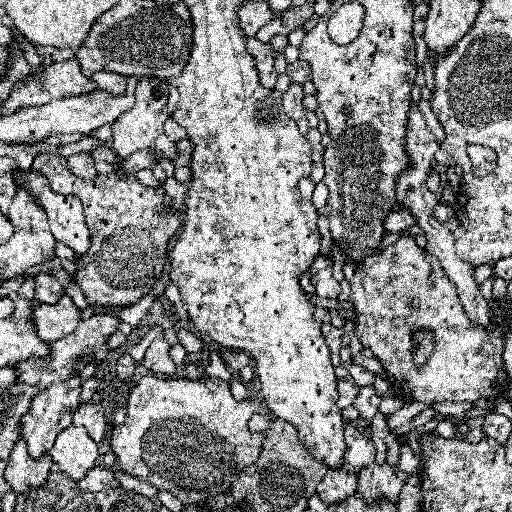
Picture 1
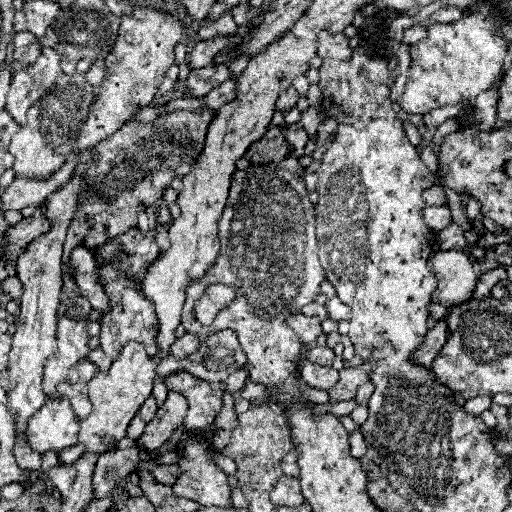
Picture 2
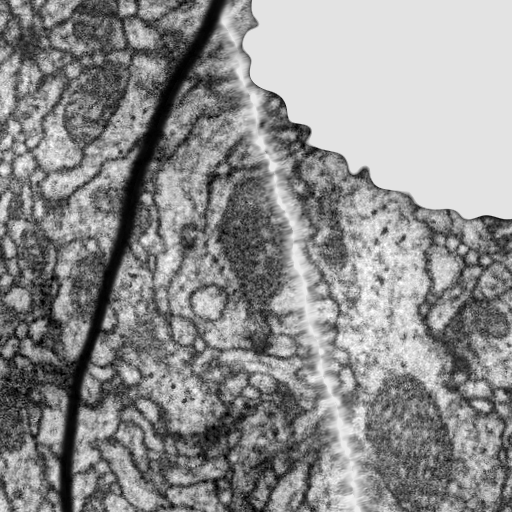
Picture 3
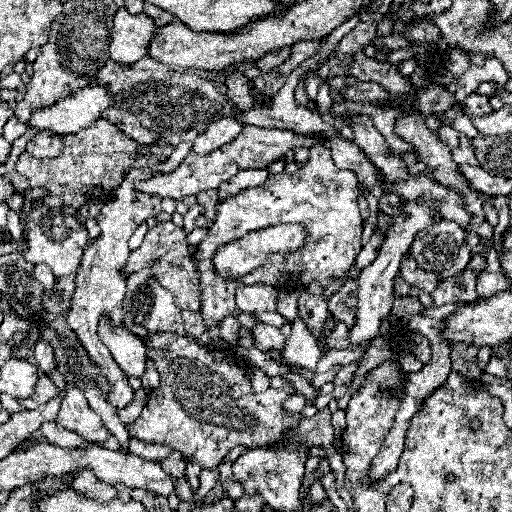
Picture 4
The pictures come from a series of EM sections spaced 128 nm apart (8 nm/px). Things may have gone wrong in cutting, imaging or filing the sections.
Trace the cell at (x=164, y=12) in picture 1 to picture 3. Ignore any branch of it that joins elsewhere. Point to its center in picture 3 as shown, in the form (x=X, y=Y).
(x=30, y=111)

